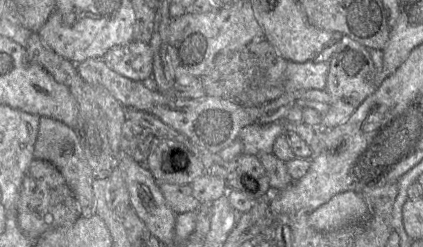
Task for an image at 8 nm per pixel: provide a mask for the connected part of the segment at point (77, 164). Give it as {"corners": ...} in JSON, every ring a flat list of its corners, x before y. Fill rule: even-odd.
{"corners":[[41,117,39,133,34,148,34,158,48,161,60,171,81,207,83,218,96,215,93,173,75,128,50,117]]}

